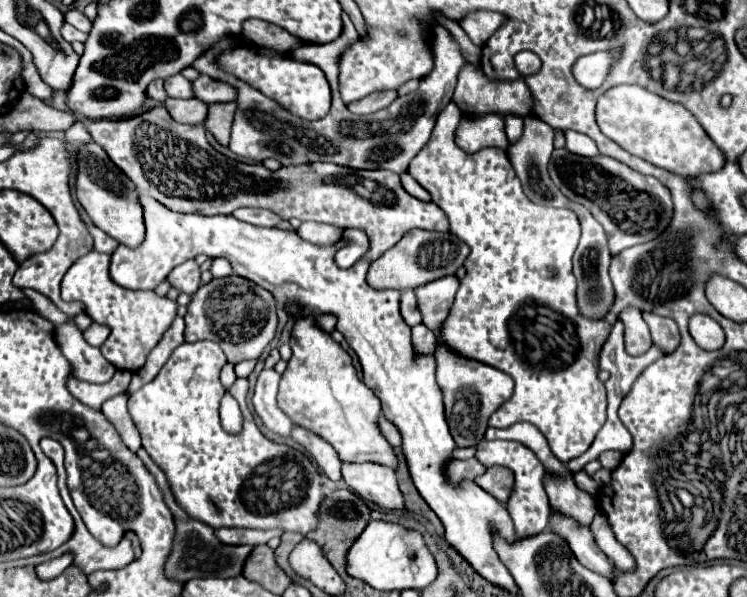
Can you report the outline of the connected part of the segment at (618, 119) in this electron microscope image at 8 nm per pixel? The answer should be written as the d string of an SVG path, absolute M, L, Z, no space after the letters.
M615 86L607 90L597 102L597 124L601 132L623 150L683 178L717 172L727 160L701 124L689 116L685 106L645 92L645 88L639 86Z

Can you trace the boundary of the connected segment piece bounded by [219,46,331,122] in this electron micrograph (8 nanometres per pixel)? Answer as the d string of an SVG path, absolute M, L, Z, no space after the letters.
M235 46L235 48L225 50L219 56L219 66L225 72L251 84L253 88L257 88L267 98L275 100L281 108L285 108L287 112L291 112L293 116L297 116L301 120L307 120L307 122L321 120L329 112L329 106L331 106L329 84L327 84L327 78L323 76L323 72L313 64L291 60L289 54L275 52L271 48Z

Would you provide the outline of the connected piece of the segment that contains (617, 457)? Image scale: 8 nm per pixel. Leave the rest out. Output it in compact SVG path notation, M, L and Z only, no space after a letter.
M607 450L607 452L603 452L599 456L599 462L601 462L603 468L613 470L621 462L621 458L623 458L623 452L619 452L619 450Z

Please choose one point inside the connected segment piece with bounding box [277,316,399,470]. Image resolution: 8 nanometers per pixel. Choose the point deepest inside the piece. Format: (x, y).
(319, 391)

